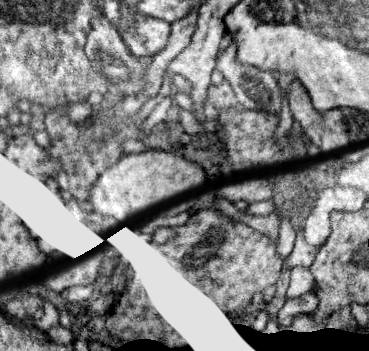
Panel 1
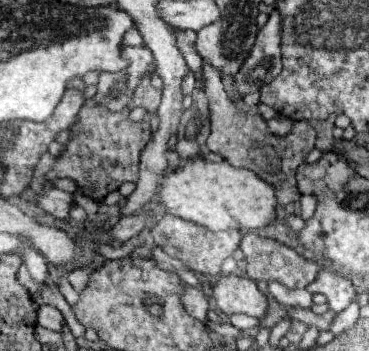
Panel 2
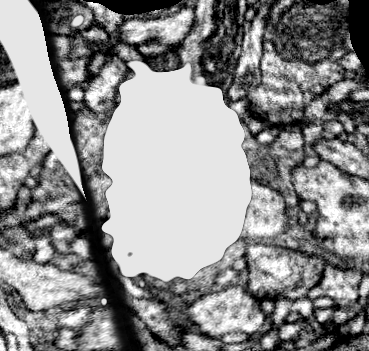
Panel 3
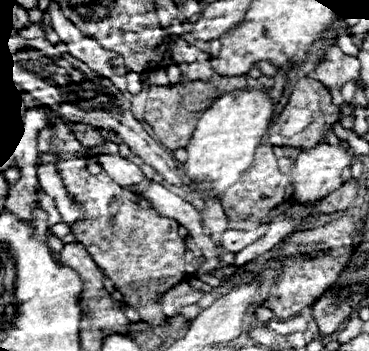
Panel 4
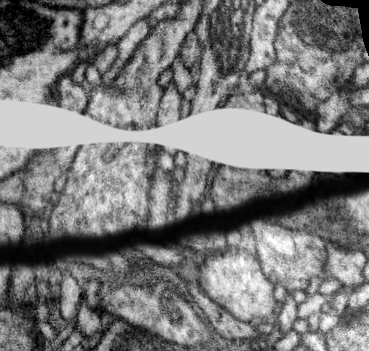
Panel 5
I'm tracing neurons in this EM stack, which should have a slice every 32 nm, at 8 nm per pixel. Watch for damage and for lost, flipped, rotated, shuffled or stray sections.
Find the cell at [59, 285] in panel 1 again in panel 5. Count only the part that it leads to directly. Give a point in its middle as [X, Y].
[241, 286]

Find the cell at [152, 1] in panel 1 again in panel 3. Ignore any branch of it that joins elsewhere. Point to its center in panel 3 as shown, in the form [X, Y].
[171, 30]

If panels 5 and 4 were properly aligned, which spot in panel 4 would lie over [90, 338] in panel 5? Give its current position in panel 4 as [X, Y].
[307, 334]

